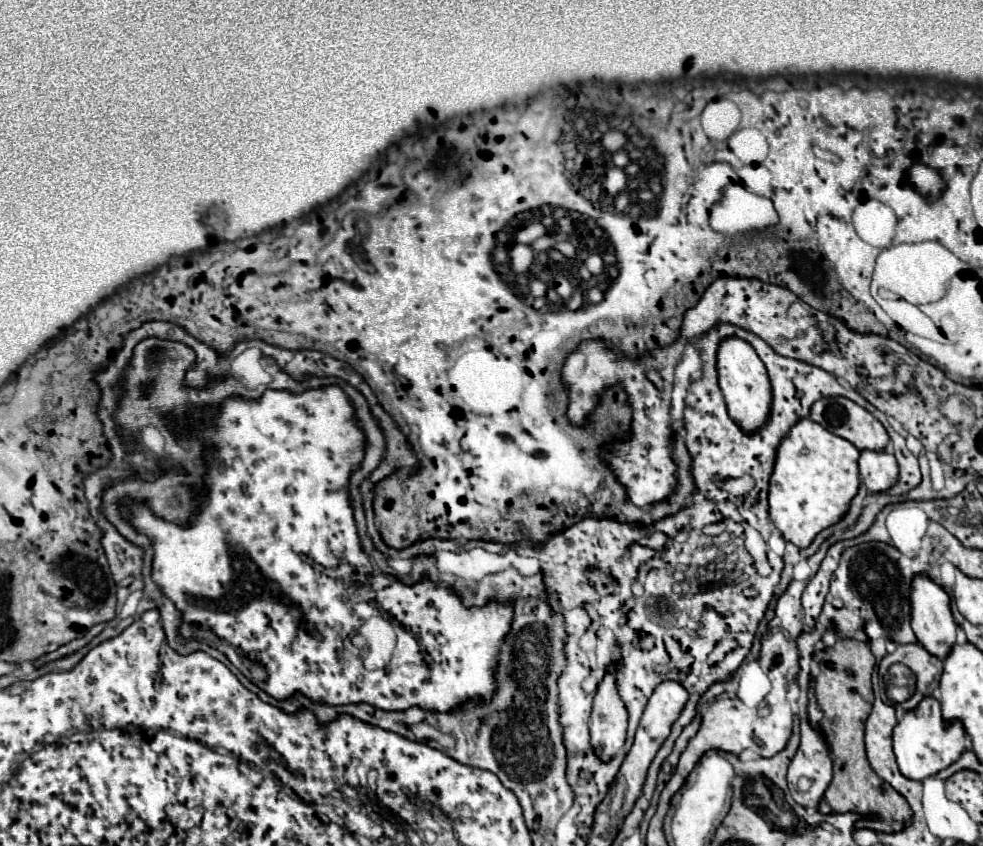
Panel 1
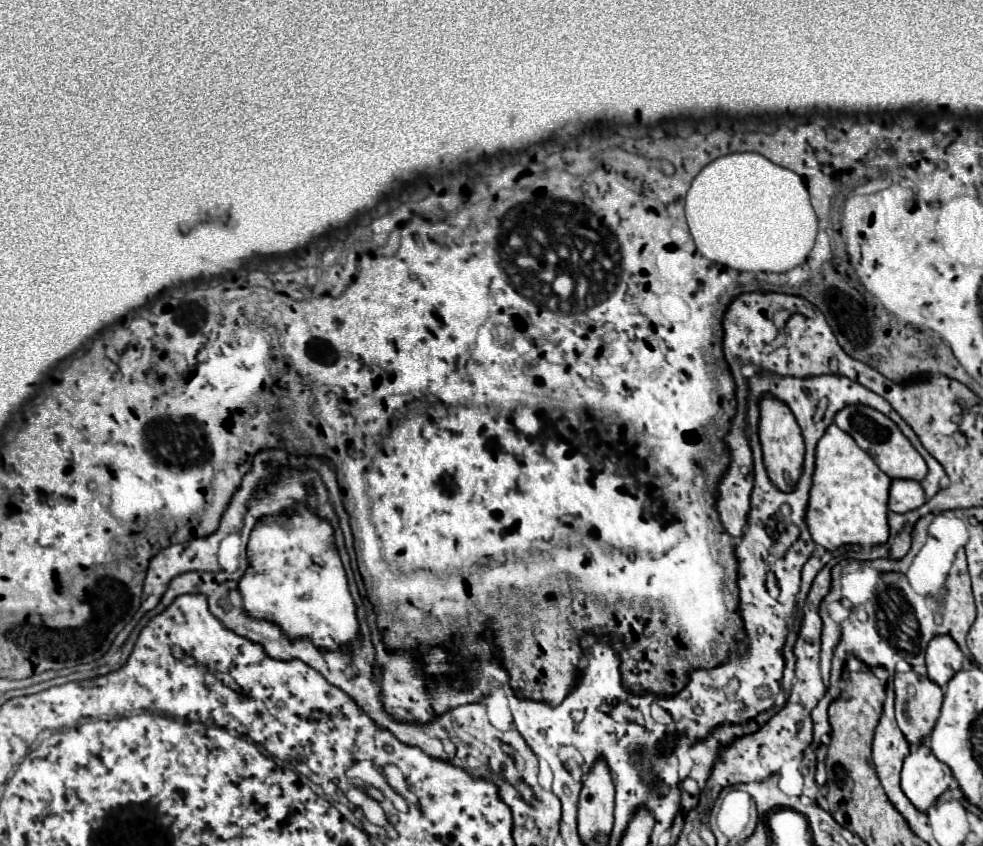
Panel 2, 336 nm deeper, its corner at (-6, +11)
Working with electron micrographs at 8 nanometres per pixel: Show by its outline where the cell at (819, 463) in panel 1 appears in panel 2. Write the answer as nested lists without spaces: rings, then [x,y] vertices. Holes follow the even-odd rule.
[[[832,424],[820,438],[816,448],[816,470],[812,476],[808,530],[812,540],[826,550],[836,550],[846,544],[880,546],[890,536],[888,526],[888,492],[890,478],[876,466],[846,432]]]

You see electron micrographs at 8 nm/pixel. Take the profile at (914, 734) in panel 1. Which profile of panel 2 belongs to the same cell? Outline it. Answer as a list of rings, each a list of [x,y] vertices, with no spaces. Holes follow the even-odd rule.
[[[928,742],[914,746],[904,760],[900,788],[920,812],[928,812],[940,794],[950,788],[952,772],[928,748]]]

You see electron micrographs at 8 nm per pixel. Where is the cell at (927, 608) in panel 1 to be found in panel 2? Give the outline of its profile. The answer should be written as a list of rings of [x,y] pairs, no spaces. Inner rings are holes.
[[[936,636],[926,650],[926,670],[928,680],[936,682],[940,688],[944,688],[950,678],[962,670],[962,652],[956,646],[956,642],[950,636]]]

